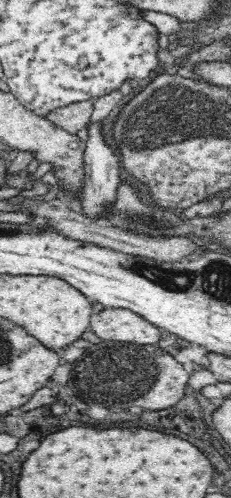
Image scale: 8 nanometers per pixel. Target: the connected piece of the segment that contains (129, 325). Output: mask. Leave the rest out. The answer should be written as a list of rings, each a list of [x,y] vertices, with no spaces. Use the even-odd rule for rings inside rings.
[[[105,307],[91,315],[90,329],[102,340],[155,344],[160,340],[161,330],[144,317],[126,308]]]

